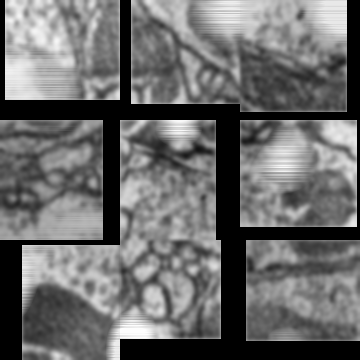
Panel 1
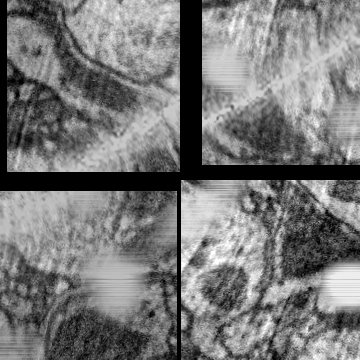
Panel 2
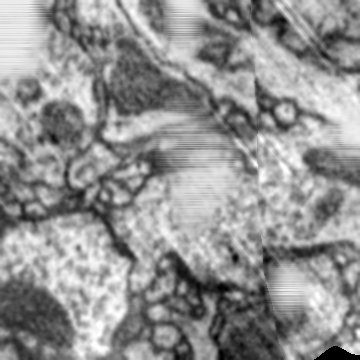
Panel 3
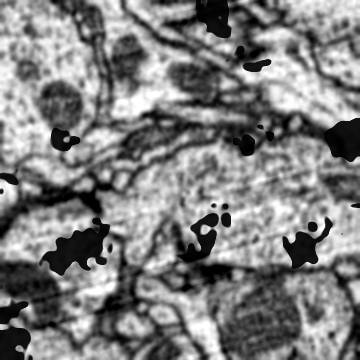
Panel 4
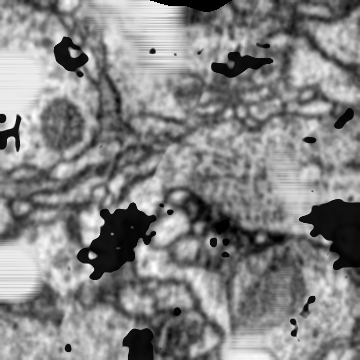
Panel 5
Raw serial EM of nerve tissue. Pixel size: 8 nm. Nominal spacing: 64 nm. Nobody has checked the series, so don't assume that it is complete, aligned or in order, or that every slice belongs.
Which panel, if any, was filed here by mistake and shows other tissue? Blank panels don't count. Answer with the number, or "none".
none

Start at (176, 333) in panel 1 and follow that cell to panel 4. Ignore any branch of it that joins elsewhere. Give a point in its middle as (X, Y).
(128, 324)

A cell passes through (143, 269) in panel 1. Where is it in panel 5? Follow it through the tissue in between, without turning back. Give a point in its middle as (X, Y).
(172, 227)

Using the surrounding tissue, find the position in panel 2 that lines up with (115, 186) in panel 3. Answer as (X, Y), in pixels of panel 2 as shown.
(278, 346)

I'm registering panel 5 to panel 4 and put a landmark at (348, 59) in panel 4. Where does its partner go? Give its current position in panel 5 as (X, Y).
(352, 40)

